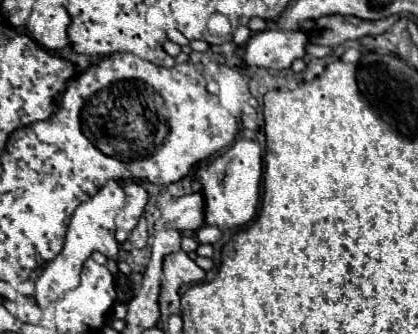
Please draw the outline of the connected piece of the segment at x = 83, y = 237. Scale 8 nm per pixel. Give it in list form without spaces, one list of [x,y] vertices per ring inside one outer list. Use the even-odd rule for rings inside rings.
[[[106,182],[98,192],[96,196],[92,196],[90,200],[82,202],[72,218],[70,218],[70,224],[68,224],[68,232],[66,232],[66,244],[62,248],[62,252],[46,264],[46,268],[42,270],[40,278],[36,280],[36,304],[38,306],[46,306],[48,302],[56,302],[64,292],[72,290],[78,286],[80,282],[80,270],[86,262],[86,258],[91,256],[94,250],[100,250],[100,253],[105,255],[108,259],[117,260],[118,242],[114,238],[114,232],[116,232],[116,224],[114,224],[114,218],[118,214],[118,210],[122,208],[124,204],[124,190],[118,186],[118,182]]]

